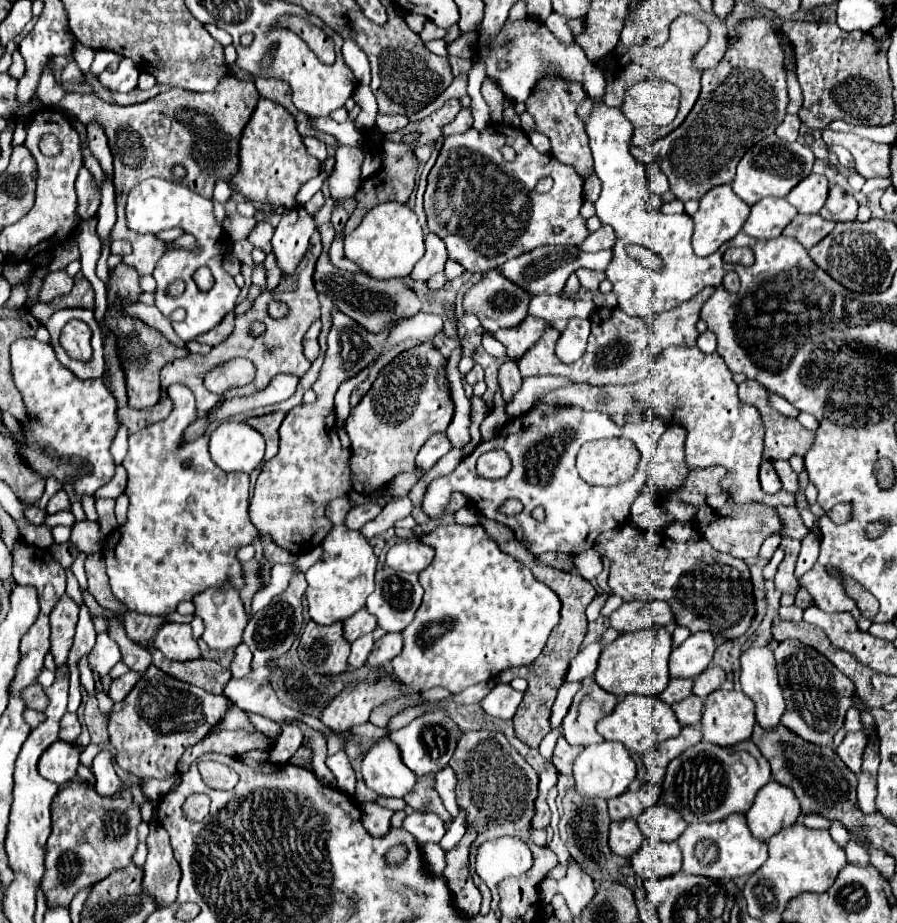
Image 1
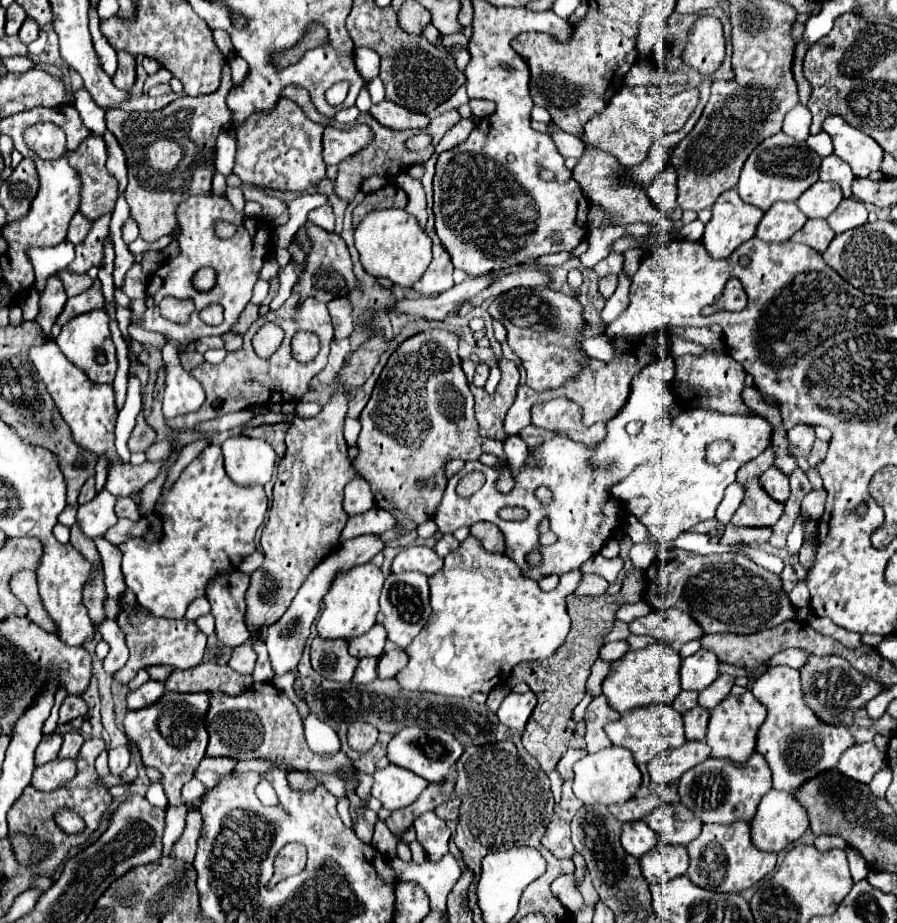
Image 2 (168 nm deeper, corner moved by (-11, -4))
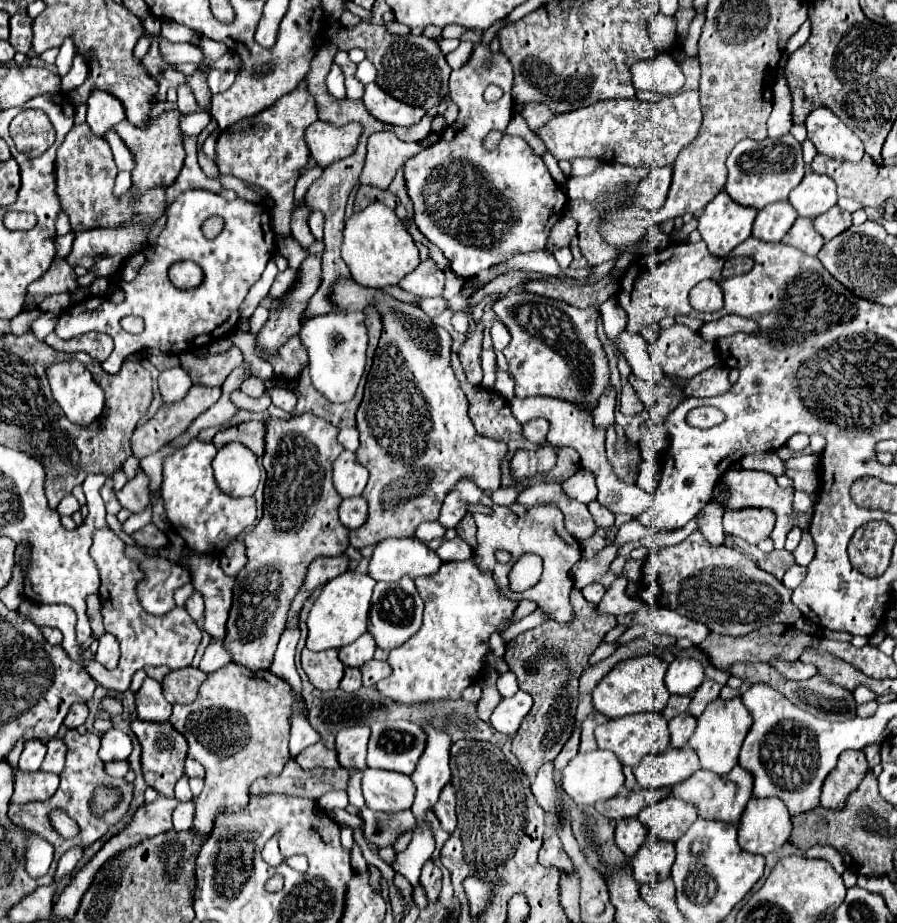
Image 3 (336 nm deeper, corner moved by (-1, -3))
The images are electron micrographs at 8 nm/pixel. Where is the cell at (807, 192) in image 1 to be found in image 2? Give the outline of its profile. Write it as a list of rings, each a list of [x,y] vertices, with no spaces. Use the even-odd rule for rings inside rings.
[[[816,181],[802,197],[796,201],[806,217],[826,219],[842,201],[842,189],[834,181]]]

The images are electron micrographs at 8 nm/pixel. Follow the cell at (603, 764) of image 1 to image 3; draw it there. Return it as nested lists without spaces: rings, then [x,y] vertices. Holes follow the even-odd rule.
[[[594,750],[594,752],[580,752],[576,754],[568,766],[562,772],[562,788],[576,804],[596,804],[610,800],[616,796],[626,782],[626,776],[622,772],[620,760],[608,752],[608,750]]]

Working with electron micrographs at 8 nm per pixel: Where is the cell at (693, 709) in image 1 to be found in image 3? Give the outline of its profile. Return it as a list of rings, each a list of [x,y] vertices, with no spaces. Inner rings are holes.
[[[682,712],[668,722],[668,728],[670,728],[670,744],[674,748],[682,748],[688,744],[690,736],[696,730],[696,718],[690,712]]]

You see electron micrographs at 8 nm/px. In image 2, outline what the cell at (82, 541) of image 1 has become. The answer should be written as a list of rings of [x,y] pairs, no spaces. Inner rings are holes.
[[[120,519],[114,527],[108,529],[108,533],[104,535],[104,539],[108,539],[114,545],[120,545],[132,537],[144,537],[150,529],[150,523],[140,519],[140,521],[128,521],[128,519]]]

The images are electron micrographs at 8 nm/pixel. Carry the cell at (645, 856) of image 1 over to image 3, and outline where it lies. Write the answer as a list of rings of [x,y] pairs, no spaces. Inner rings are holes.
[[[654,840],[654,842],[642,844],[642,848],[630,860],[634,880],[638,884],[654,884],[668,878],[674,858],[676,858],[676,852],[672,842]]]

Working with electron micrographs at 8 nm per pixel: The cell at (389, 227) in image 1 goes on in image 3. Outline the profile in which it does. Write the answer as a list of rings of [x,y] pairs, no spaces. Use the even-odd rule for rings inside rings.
[[[372,202],[368,208],[356,212],[346,220],[342,260],[348,264],[352,278],[366,288],[382,288],[398,284],[406,274],[418,268],[420,256],[412,236],[406,232],[400,218],[382,202]]]

